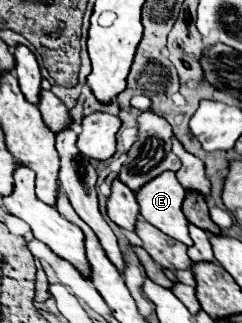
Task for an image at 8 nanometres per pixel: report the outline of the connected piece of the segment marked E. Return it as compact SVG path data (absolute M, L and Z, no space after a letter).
M172 171L160 173L156 179L148 181L146 187L140 187L140 191L136 191L140 215L162 233L190 247L192 239L188 235L188 221L182 213L184 195L186 191L184 187L180 187L180 181Z

